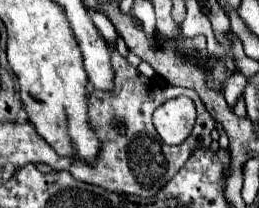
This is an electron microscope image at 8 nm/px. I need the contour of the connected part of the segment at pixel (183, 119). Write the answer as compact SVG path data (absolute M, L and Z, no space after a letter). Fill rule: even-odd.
M185 96L167 100L153 114L155 130L163 140L167 140L167 144L183 142L191 134L193 122L195 122L195 106Z

